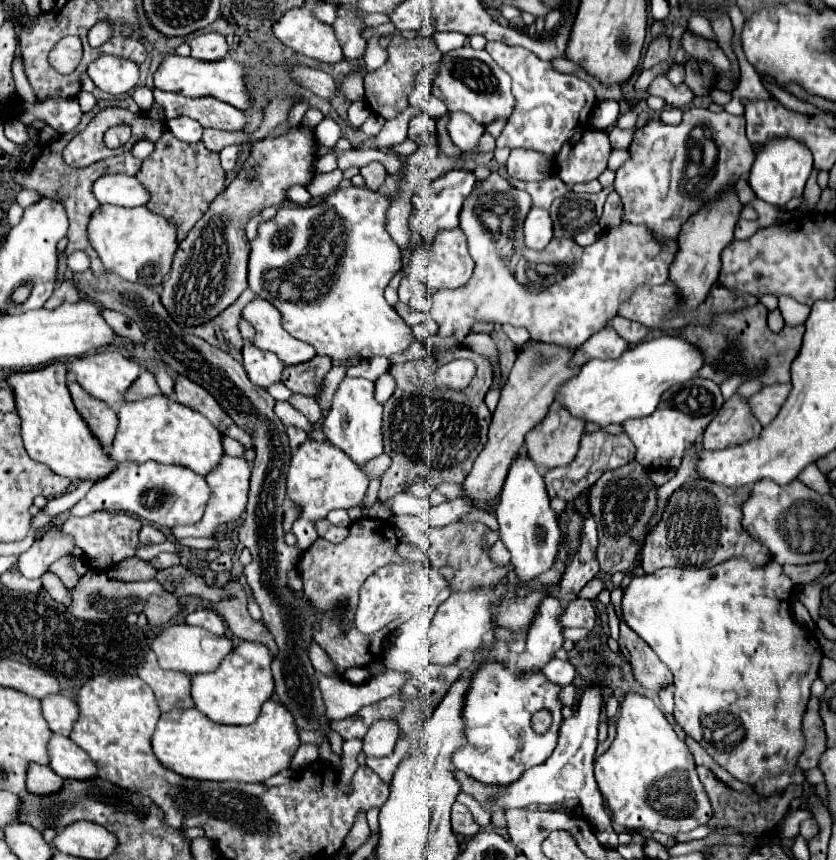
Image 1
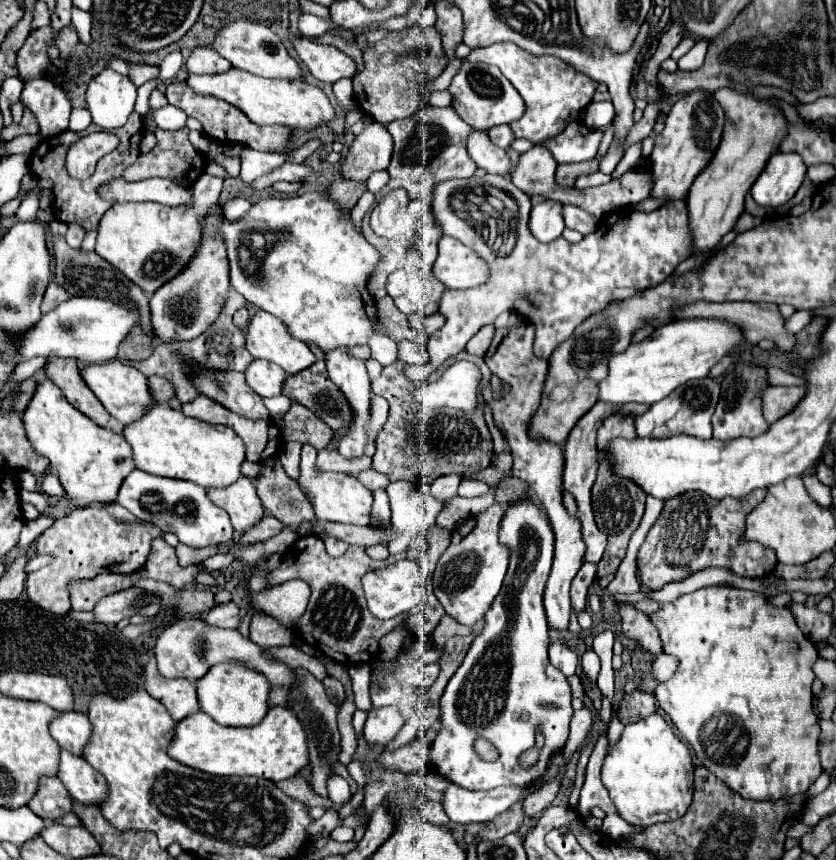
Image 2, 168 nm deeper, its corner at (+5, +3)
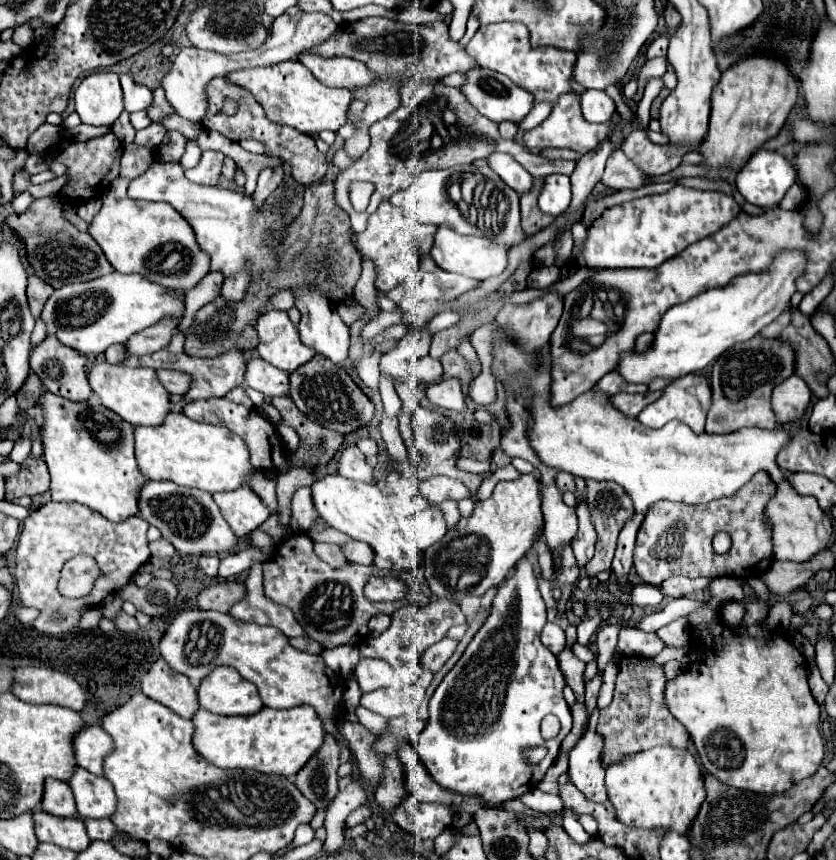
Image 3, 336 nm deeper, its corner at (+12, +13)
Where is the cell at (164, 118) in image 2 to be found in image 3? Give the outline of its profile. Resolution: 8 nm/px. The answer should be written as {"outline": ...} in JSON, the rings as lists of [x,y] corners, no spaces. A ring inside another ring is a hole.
{"outline":[[[120,75],[120,83],[122,83],[122,93],[124,93],[124,109],[128,113],[150,107],[152,91],[148,87],[134,83],[130,75]]]}

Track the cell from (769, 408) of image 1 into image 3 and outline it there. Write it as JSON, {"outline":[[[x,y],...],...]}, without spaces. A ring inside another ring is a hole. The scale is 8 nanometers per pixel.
{"outline":[[[792,375],[790,379],[782,381],[772,393],[772,409],[778,417],[778,423],[784,425],[800,421],[806,415],[810,399],[812,391],[798,375]]]}

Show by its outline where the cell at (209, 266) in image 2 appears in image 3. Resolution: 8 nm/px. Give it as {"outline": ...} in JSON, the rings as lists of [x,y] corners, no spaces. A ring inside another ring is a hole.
{"outline":[[[164,319],[158,325],[152,325],[140,331],[138,335],[132,335],[132,339],[124,343],[126,355],[148,355],[148,353],[160,351],[170,343],[176,331],[176,325],[178,325],[178,319]]]}

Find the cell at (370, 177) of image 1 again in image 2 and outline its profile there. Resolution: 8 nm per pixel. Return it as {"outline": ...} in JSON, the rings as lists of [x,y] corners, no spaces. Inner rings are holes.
{"outline":[[[335,181],[327,193],[333,193],[333,197],[347,209],[353,209],[353,205],[359,201],[359,197],[367,191],[367,183],[365,181]]]}

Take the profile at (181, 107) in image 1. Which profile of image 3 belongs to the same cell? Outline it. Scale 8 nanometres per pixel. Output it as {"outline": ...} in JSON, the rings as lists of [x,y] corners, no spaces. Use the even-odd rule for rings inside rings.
{"outline":[[[216,77],[216,79],[212,79],[212,83],[208,83],[206,93],[208,93],[208,103],[210,103],[210,111],[204,121],[206,129],[218,131],[232,141],[242,141],[242,139],[260,141],[266,149],[266,155],[278,157],[278,159],[282,159],[284,165],[290,165],[292,177],[300,185],[312,185],[312,183],[318,183],[324,179],[324,175],[328,171],[328,161],[326,161],[326,155],[316,149],[314,139],[308,135],[300,135],[292,127],[284,127],[284,125],[276,125],[276,123],[268,121],[268,117],[264,115],[264,109],[260,107],[260,103],[256,103],[256,99],[250,91],[244,91],[244,87],[236,87],[236,83],[228,83],[228,79],[224,79],[224,77]],[[226,97],[232,97],[240,105],[238,113],[232,117],[222,113],[222,101]]]}

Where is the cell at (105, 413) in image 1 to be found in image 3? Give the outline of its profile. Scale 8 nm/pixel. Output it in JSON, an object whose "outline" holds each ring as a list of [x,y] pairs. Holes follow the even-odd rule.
{"outline":[[[48,335],[40,345],[32,349],[32,355],[30,355],[30,367],[40,377],[42,385],[50,393],[60,395],[70,401],[86,401],[92,393],[88,385],[88,377],[86,377],[88,375],[86,365],[88,365],[88,355],[80,355],[76,349],[62,345],[54,335]]]}

